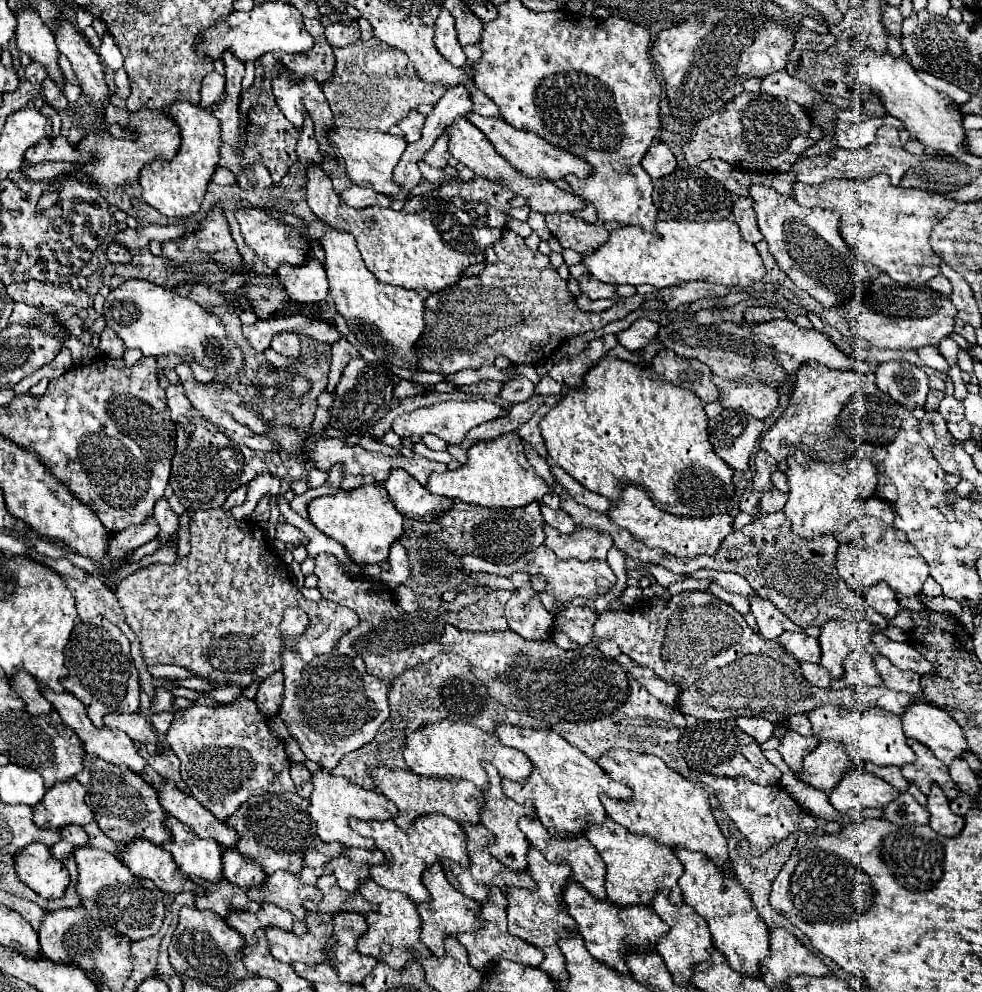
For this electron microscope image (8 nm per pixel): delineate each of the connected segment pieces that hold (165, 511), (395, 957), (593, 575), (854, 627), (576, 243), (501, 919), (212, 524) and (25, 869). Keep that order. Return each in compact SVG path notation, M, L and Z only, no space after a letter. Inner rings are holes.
M160 498L158 504L154 506L154 520L160 526L156 540L160 542L160 546L170 546L170 542L174 540L174 536L178 532L178 516L172 512L172 508L168 506L168 502L164 498Z
M364 880L358 884L358 892L372 904L372 910L366 912L366 924L368 930L358 938L356 950L360 954L370 954L378 960L384 960L390 968L400 970L404 968L406 962L414 960L418 954L420 956L430 956L432 952L420 942L418 928L420 928L420 916L416 912L416 904L404 896L402 892L392 892L382 886L378 886L374 880Z
M538 546L532 552L528 552L526 556L522 556L520 560L516 560L510 566L504 566L504 576L510 576L512 572L528 572L528 574L544 574L548 580L546 590L556 596L556 600L560 602L570 602L574 598L596 598L598 594L606 594L614 584L616 584L616 576L610 570L608 562L600 562L600 560L592 560L592 562L580 562L580 560L558 560L554 556L554 552L550 552L546 546Z
M830 620L820 628L820 646L822 660L820 664L830 672L832 680L838 682L844 676L844 660L846 654L856 648L866 648L870 644L870 636L876 632L868 622L842 622Z
M550 214L546 216L546 226L554 238L558 238L562 248L572 248L580 256L598 250L610 236L604 228L598 228L598 224L588 224L570 214Z
M490 886L490 894L488 894L486 902L480 906L478 920L482 922L480 930L462 932L456 936L458 942L468 950L468 958L470 958L472 968L484 972L496 958L508 958L512 962L526 964L526 966L540 966L542 952L538 948L534 948L532 944L516 940L514 936L508 934L508 928L506 928L506 896L502 894L502 890L498 886Z
M188 508L188 514L190 514L190 536L192 536L192 550L186 558L174 562L172 566L166 566L166 564L150 564L146 568L140 568L138 572L134 572L132 576L128 576L126 580L122 580L118 586L116 586L116 598L118 598L118 604L122 606L124 614L126 614L126 622L128 626L132 628L132 632L138 636L140 640L140 648L142 648L142 656L144 656L144 662L148 666L156 666L156 664L174 664L174 666L182 666L186 670L192 670L196 676L204 678L206 682L210 682L214 688L224 688L224 686L240 686L240 688L248 688L250 684L254 682L262 682L266 680L268 676L276 674L282 670L282 650L284 646L292 646L296 648L296 652L300 652L304 656L304 660L312 660L314 656L318 654L326 654L330 652L330 648L334 648L334 644L354 626L358 626L358 616L356 612L352 612L350 608L342 606L342 604L334 604L334 602L328 602L328 600L320 600L320 602L310 602L302 596L302 592L294 586L292 582L292 576L284 564L284 560L280 556L276 556L266 538L264 538L264 532L260 530L260 526L252 520L236 520L230 512L222 510L222 508L216 508L216 510L198 510L194 512L192 508ZM290 606L296 606L296 608L302 608L308 618L310 618L310 624L306 628L306 632L302 636L296 636L296 638L282 638L278 626L282 622L282 616L284 616L284 610L290 608Z
M30 844L14 854L18 878L42 898L58 898L70 882L68 870L44 844Z

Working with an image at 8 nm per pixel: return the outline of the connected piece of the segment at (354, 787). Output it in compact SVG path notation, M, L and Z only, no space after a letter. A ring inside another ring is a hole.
M326 770L312 772L312 796L310 796L310 808L308 814L312 820L316 820L316 832L324 842L340 842L344 846L356 846L356 848L374 848L372 838L362 838L356 834L349 825L350 816L362 818L362 820L392 820L394 818L394 804L386 800L386 796L378 792L370 792L360 788L358 784L352 784L344 776L334 776Z

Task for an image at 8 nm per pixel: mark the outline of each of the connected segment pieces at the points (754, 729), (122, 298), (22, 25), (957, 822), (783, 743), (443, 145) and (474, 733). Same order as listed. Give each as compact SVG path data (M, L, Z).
M756 716L756 718L736 718L736 724L746 734L750 734L754 740L758 740L758 744L764 744L766 740L772 738L774 726L768 720L762 720L760 716Z
M128 280L126 284L110 290L104 302L106 324L124 340L126 348L138 348L144 356L178 354L190 356L200 366L224 374L230 382L242 382L244 378L244 354L242 348L228 338L222 320L204 310L190 298L170 292L158 284L146 280Z
M24 8L22 14L18 12L16 18L18 18L18 28L16 28L18 50L28 52L32 60L44 64L48 70L48 76L58 80L58 86L64 88L62 70L56 64L58 50L56 50L54 34L50 32L50 28L46 28L42 24L42 20L38 20L38 16L34 16L34 12L30 12L30 8Z
M932 784L932 790L928 794L928 812L930 812L930 828L942 836L954 838L964 828L964 818L956 816L950 806L948 798L944 796L942 788L938 784Z
M788 730L786 736L780 740L778 752L782 754L784 762L792 770L800 770L804 756L810 754L816 746L818 746L818 738L814 738L814 736L800 736L798 732Z
M442 134L438 140L436 140L436 144L434 144L434 148L426 154L426 164L430 164L432 168L444 168L446 164L448 164L448 160L450 160L450 152L448 152L448 134Z
M440 720L426 724L418 730L408 730L404 736L402 756L406 766L418 776L438 776L438 778L456 776L474 782L480 790L486 788L488 780L482 762L494 764L500 776L506 776L510 780L524 780L532 772L530 760L520 750L504 746L496 736L486 734L468 722L452 722L452 720Z

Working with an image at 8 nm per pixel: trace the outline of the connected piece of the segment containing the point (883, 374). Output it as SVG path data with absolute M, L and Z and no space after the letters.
M886 362L876 368L876 384L908 410L922 408L928 396L928 376L906 362Z

